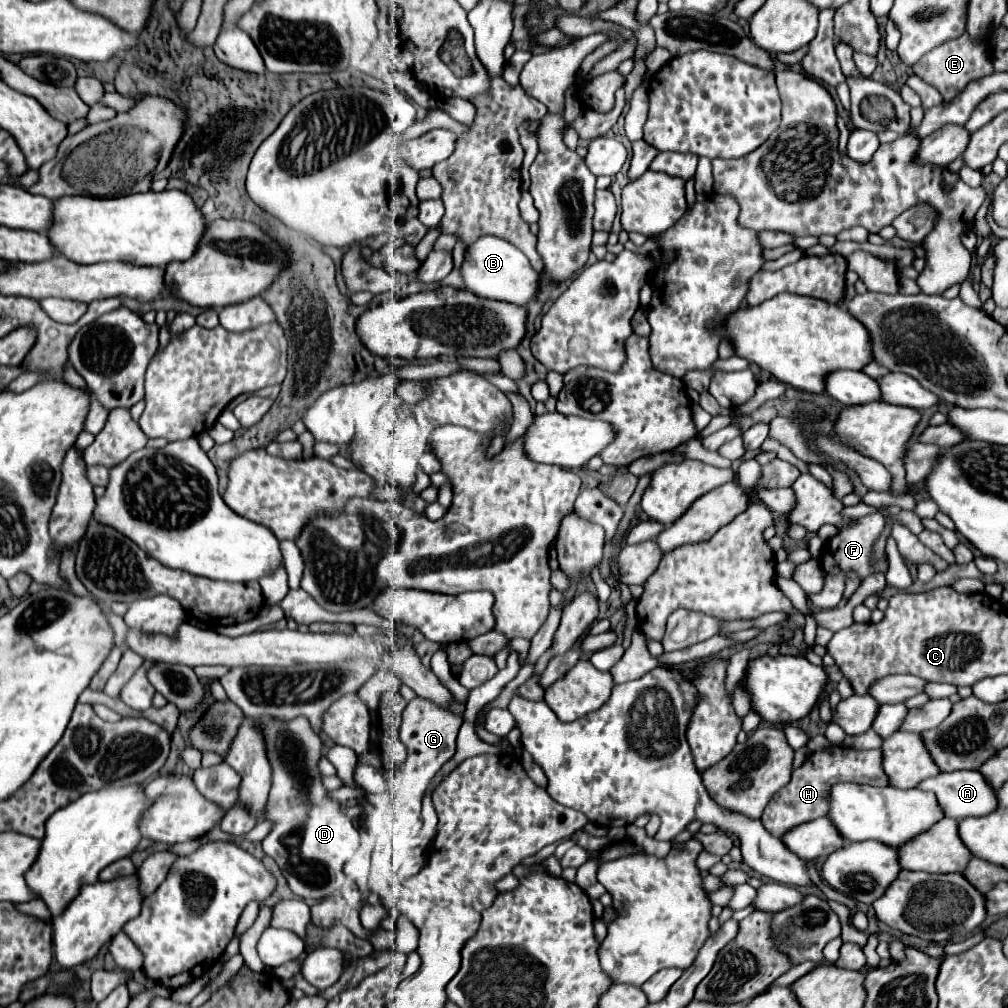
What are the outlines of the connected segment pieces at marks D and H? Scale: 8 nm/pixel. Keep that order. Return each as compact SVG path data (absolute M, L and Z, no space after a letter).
M259 718L259 730L273 770L265 816L273 828L263 840L263 850L281 866L289 888L297 896L321 900L343 886L343 866L359 848L359 832L345 814L343 802L329 798L321 782L319 760L325 746L321 736L313 732L309 720L295 718L281 722L277 718Z
M833 748L821 750L807 756L801 768L793 772L793 778L787 786L783 786L767 804L761 822L763 826L777 838L783 838L793 826L801 826L809 820L827 818L829 816L829 786L839 782L851 784L869 784L869 786L889 786L889 778L885 778L885 770L881 766L881 750L847 750Z

